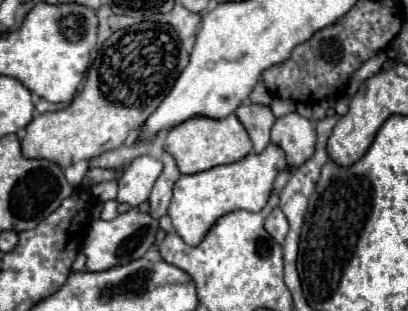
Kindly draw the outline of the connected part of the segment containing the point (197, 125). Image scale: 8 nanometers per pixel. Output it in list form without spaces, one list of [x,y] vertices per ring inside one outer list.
[[[230,115],[222,121],[196,117],[196,119],[188,119],[168,131],[166,141],[164,141],[164,151],[174,157],[182,175],[192,175],[192,173],[212,169],[216,165],[240,161],[242,157],[252,153],[252,141],[236,115]]]

